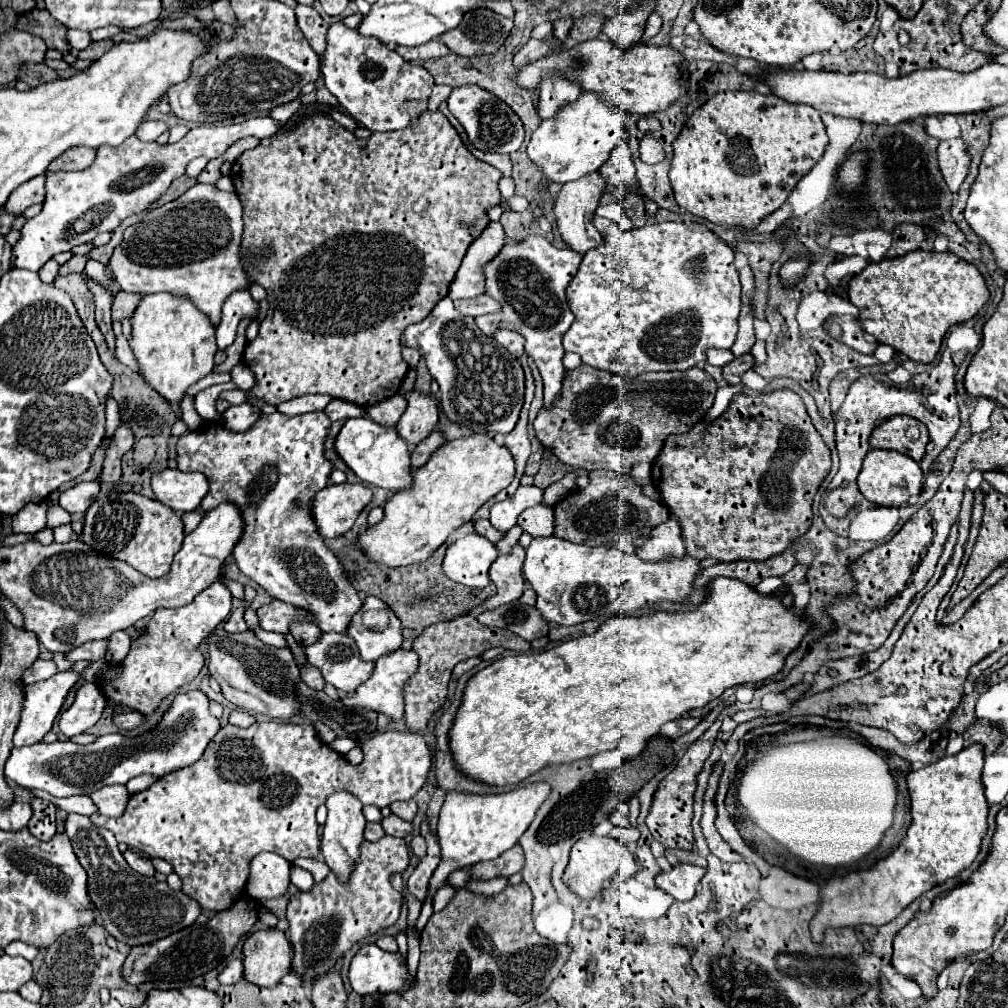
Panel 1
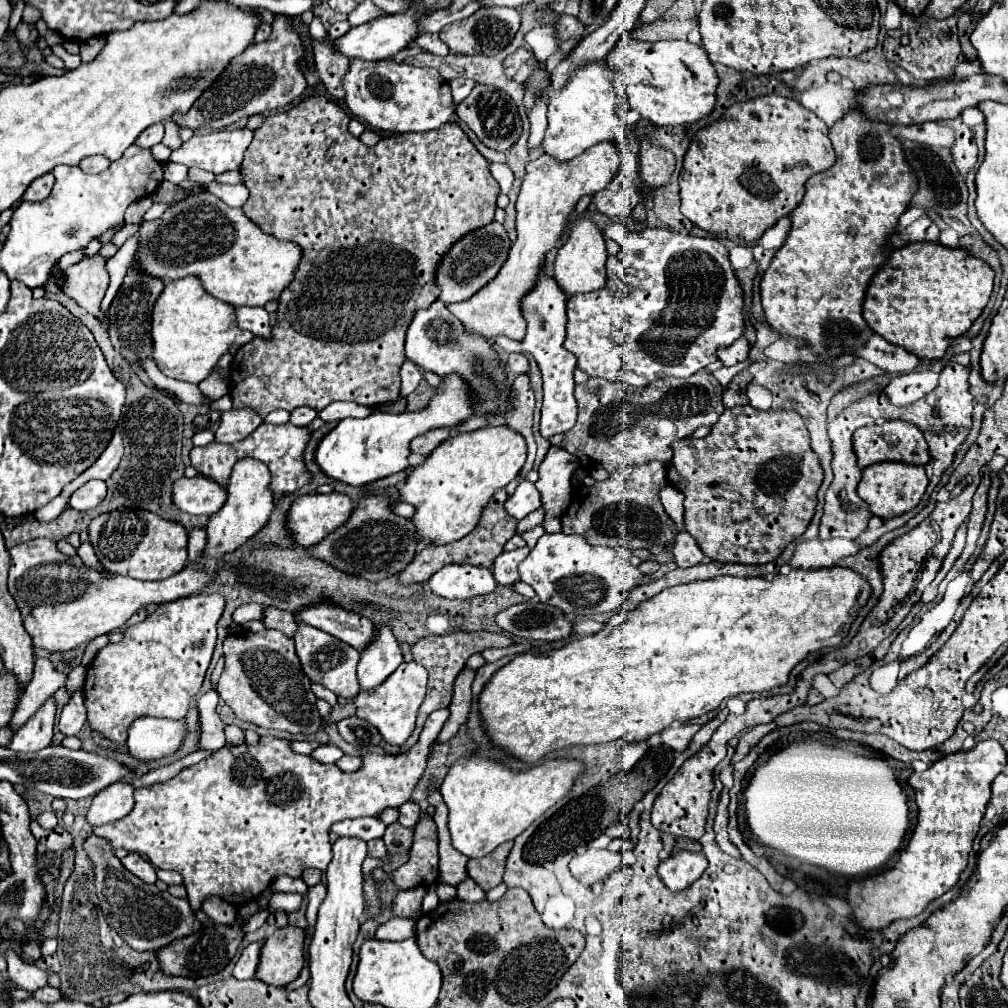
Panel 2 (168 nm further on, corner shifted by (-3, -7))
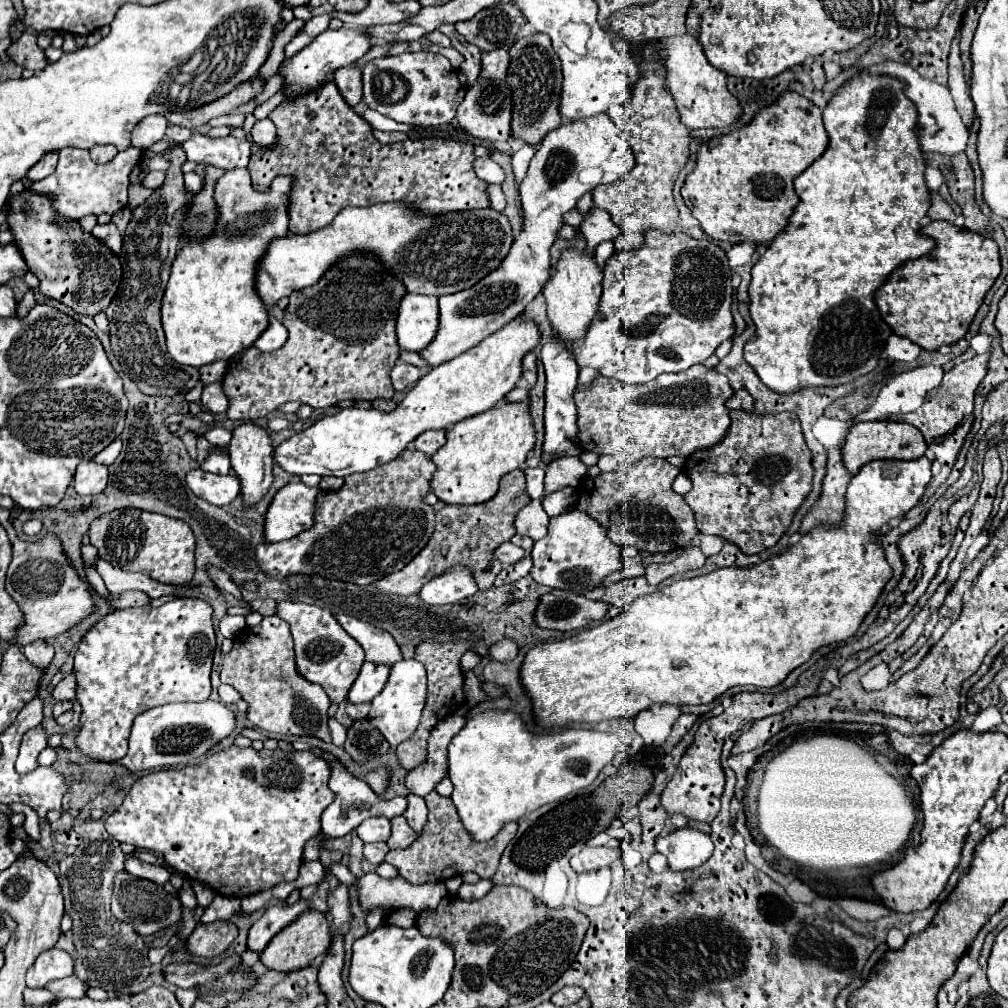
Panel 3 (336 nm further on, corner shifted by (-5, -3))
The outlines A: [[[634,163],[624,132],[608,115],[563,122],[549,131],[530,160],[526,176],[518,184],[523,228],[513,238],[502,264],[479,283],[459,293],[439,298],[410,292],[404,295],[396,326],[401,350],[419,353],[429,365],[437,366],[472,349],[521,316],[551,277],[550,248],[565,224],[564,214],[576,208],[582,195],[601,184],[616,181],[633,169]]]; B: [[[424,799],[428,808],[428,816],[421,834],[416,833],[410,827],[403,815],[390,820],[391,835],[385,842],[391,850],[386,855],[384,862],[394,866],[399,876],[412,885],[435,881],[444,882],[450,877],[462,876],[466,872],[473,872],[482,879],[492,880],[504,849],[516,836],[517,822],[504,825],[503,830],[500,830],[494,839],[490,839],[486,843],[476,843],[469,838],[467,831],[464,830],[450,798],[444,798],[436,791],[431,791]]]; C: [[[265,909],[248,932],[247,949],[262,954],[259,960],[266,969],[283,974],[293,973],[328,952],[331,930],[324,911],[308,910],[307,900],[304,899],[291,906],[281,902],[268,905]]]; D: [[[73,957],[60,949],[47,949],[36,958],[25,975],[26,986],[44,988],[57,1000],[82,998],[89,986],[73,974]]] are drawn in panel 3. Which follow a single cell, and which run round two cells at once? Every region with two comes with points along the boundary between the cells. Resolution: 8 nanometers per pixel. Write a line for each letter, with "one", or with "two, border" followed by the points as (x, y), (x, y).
A: two, border (439, 298), (439, 327), (433, 339), (420, 353)
B: two, border (419, 834), (409, 846), (391, 850)
C: two, border (307, 910), (304, 910), (284, 926), (267, 943), (262, 953)
D: two, border (72, 974), (51, 980), (43, 987)

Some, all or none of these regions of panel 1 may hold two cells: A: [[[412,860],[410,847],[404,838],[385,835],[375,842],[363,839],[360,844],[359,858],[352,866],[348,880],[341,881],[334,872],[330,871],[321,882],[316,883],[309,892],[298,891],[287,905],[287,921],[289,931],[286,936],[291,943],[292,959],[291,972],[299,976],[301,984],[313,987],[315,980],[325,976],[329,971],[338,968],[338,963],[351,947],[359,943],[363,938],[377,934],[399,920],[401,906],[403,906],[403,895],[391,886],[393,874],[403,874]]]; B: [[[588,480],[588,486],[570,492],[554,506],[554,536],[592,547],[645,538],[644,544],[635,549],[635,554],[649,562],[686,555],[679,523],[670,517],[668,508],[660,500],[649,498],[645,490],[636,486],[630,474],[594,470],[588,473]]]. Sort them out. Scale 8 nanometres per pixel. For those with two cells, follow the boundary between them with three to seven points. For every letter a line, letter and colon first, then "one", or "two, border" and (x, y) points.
A: one
B: two, border (670, 517), (662, 524), (657, 525), (645, 538)

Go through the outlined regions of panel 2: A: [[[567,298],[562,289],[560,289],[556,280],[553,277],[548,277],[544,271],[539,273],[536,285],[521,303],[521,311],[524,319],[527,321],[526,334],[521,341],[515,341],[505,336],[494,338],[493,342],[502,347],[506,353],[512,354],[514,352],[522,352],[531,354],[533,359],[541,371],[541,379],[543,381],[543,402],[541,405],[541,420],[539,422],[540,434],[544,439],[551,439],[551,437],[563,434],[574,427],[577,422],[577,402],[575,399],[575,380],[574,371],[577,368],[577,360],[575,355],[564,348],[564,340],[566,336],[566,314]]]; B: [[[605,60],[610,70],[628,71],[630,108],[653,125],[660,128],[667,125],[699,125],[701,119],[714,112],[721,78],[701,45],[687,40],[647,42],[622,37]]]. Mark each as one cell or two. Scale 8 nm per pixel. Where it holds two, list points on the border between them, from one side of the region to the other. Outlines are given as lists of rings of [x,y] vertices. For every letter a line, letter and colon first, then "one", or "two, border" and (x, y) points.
A: one
B: one

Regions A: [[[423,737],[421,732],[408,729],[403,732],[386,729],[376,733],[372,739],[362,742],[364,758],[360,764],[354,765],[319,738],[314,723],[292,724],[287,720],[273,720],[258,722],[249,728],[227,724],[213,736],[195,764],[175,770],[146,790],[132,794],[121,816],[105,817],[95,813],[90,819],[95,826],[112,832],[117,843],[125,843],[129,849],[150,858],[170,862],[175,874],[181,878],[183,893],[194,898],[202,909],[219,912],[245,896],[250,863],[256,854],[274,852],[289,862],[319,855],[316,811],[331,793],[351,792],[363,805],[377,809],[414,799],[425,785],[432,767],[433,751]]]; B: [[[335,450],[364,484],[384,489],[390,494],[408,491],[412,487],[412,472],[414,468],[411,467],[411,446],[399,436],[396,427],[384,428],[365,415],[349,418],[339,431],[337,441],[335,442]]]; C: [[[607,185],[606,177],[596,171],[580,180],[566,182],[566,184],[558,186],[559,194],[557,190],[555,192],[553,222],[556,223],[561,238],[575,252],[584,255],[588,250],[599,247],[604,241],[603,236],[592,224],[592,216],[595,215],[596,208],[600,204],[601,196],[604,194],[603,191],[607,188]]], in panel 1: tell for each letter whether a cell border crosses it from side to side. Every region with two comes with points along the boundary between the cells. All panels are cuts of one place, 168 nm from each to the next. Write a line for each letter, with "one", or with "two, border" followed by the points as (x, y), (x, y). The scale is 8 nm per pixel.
A: one
B: one
C: one

